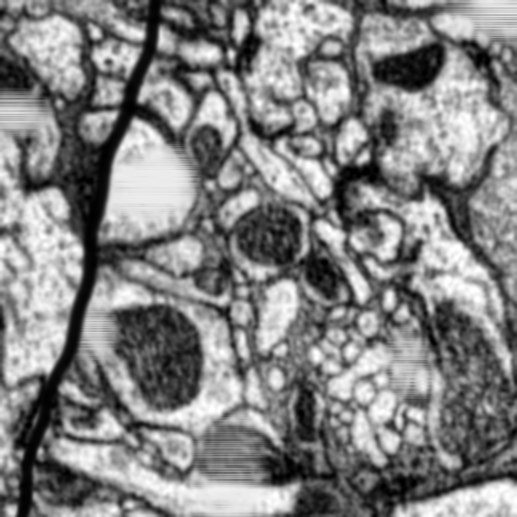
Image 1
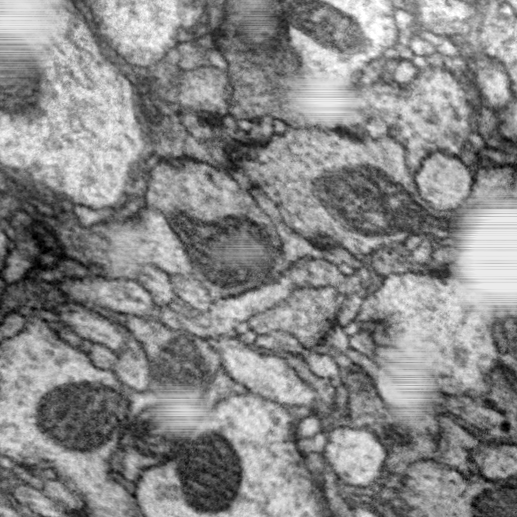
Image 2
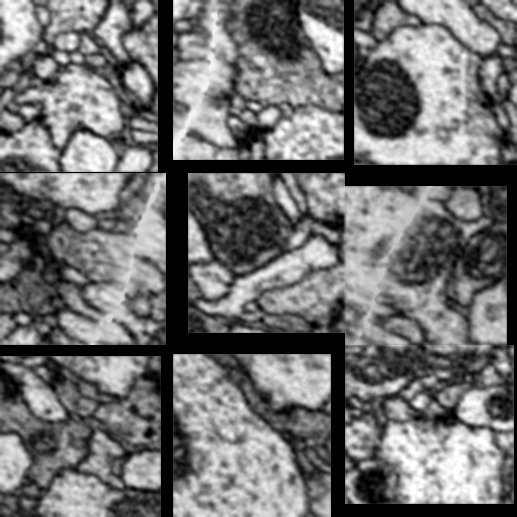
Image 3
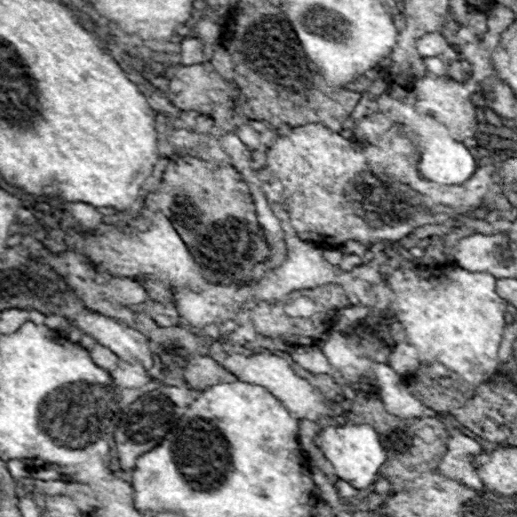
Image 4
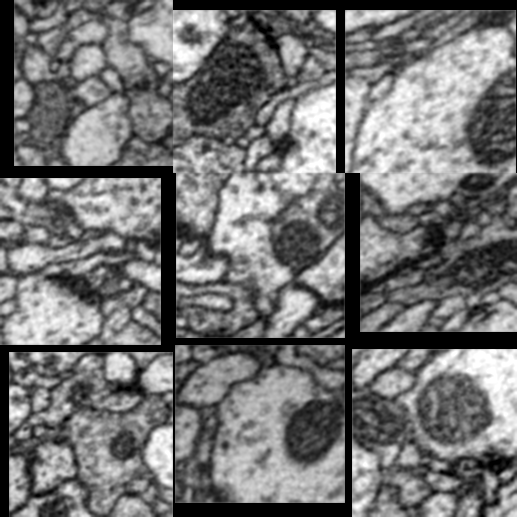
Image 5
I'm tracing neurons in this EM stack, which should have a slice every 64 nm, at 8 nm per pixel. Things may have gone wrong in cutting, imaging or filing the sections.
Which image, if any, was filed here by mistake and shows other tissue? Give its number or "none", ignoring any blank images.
1

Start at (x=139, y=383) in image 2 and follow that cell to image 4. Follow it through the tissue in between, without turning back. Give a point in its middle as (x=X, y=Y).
(x=130, y=375)

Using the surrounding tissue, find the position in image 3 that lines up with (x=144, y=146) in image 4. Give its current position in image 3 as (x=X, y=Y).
(x=300, y=505)

